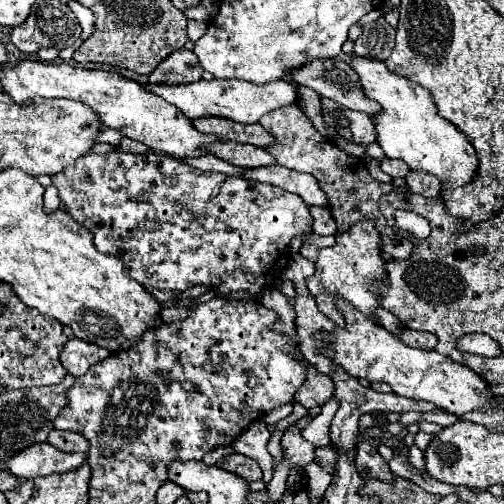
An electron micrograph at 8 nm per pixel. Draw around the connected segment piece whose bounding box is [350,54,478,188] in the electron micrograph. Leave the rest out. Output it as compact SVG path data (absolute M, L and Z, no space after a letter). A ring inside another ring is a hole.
M366 56L352 58L354 72L358 74L364 94L380 104L380 112L372 116L372 122L378 132L378 144L382 146L388 158L404 160L412 170L432 172L442 180L444 188L454 188L468 184L478 170L478 160L474 146L442 116L436 112L436 104L430 92L410 80L394 74L386 68L382 60L368 60ZM452 178L452 182L450 182Z

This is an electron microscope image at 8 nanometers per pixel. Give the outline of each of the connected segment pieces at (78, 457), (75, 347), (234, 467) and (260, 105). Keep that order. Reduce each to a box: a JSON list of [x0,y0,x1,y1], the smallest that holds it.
[[6,442,86,480],[62,338,108,376],[216,454,262,482],[146,80,296,124]]

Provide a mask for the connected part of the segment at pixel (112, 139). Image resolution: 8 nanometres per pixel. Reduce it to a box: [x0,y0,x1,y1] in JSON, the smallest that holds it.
[96,128,122,146]

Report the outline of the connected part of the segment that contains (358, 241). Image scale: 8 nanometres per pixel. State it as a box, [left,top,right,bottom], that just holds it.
[306,220,384,324]

